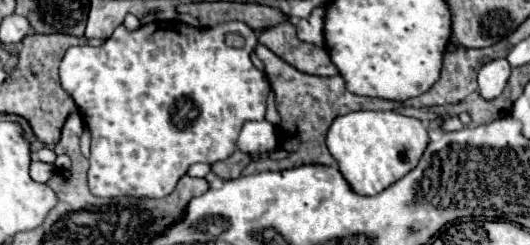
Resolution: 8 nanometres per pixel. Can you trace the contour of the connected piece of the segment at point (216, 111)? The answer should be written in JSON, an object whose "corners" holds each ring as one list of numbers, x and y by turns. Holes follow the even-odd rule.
{"corners":[[152,21,152,23,142,25,136,31,128,31,124,25,120,25,112,33,112,37,106,39,106,43,102,47,88,47,88,45,70,47,60,63,60,83,70,93,74,103,78,105,80,117,84,119,84,125,92,137,92,145,90,145,92,153,90,153,90,169,88,169,90,191,98,197,150,197,150,199,166,197,176,187,178,179,186,175,190,165,194,165,194,163,212,165,216,161,228,159,236,151,236,139,238,139,242,125,246,121,262,121,266,115,266,99,270,93,270,83,268,83,266,75,262,71,258,71,250,61,250,53,256,47,256,43,258,41,256,41,254,31,244,21,228,21,228,23,220,23,216,27,190,27,180,21],[228,31,244,35,244,39,246,39,244,47,240,47,240,49,228,47,224,43,224,35]]}

